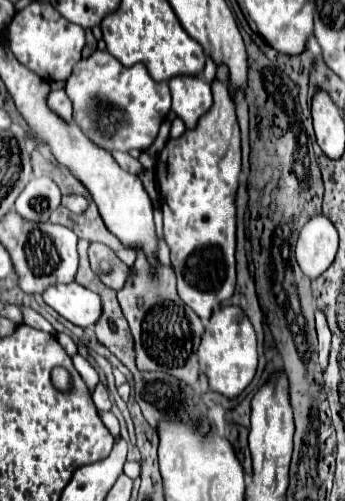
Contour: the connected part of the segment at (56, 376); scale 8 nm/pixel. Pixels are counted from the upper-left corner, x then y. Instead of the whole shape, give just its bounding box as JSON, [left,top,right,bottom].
[53,368,69,390]

